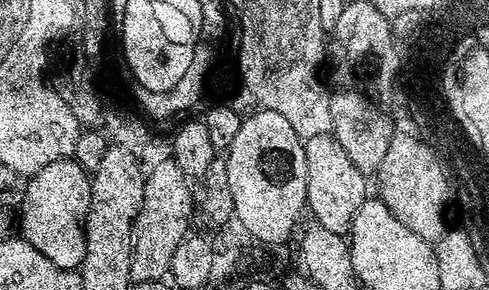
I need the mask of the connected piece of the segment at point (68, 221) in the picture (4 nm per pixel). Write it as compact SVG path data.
M75 158L50 162L33 176L27 177L26 198L18 209L18 232L38 254L50 258L54 266L79 269L86 258L84 219L88 216L92 178Z

